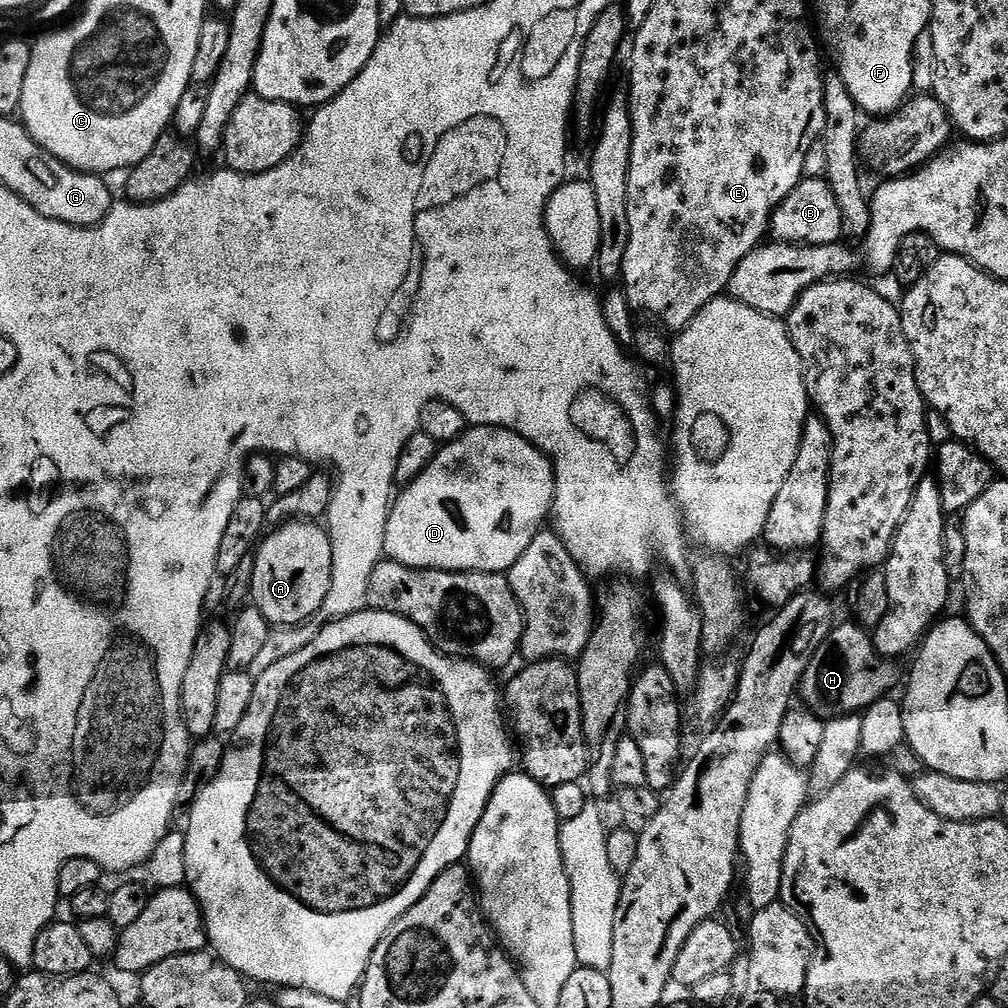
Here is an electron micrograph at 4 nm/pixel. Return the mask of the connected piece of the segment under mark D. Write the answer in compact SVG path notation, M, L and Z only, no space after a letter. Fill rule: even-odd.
M483 426L469 427L457 440L443 445L437 451L436 457L418 474L418 478L403 489L404 492L395 497L388 513L386 522L386 534L384 535L384 556L389 560L405 564L408 568L437 568L439 572L498 572L507 573L509 568L522 558L526 546L545 527L544 519L549 519L552 510L552 499L556 496L556 473L554 465L544 453L532 445L528 440L523 440L518 434L514 434L505 428L485 428Z

